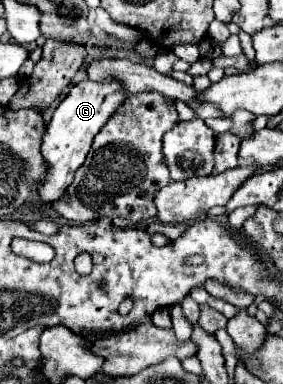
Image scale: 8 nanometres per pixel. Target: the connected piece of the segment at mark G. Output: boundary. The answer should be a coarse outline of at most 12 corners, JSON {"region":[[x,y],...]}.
{"region":[[120,80],[74,84],[42,140],[40,200],[70,186],[128,98]]}

